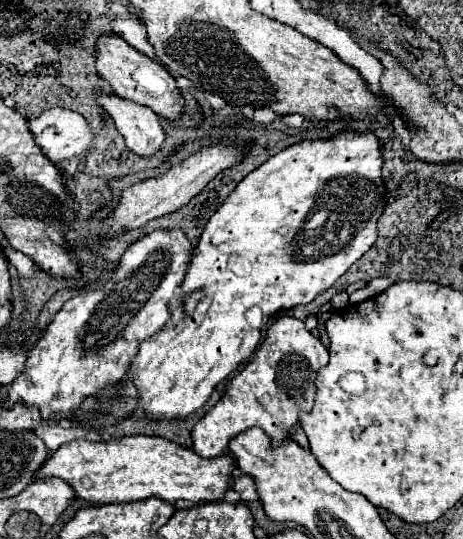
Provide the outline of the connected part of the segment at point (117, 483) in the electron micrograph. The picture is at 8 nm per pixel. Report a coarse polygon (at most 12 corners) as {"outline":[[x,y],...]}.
{"outline":[[159,436],[71,440],[35,478],[89,504],[219,500],[237,464]]}

